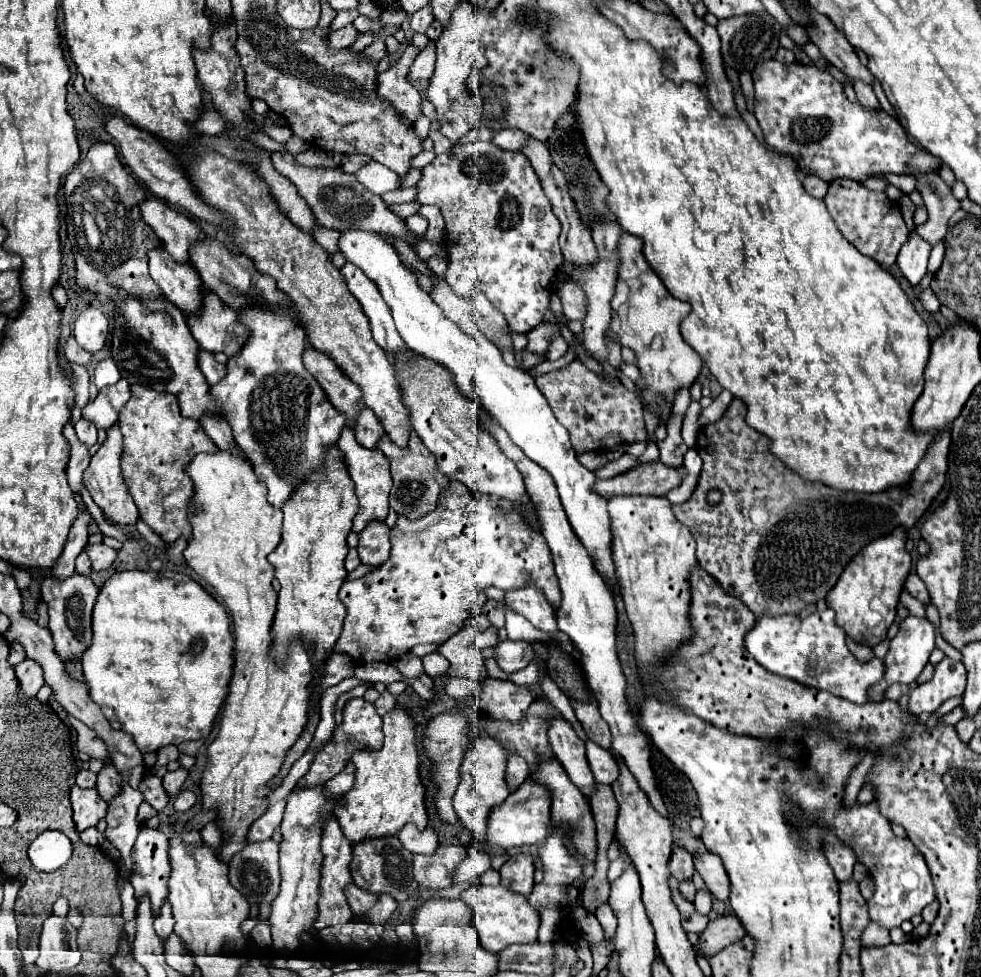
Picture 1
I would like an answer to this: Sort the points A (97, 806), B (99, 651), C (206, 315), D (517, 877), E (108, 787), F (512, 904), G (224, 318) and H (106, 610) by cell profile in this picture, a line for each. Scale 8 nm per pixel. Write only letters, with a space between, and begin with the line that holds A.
A
B H
C G
D
E
F

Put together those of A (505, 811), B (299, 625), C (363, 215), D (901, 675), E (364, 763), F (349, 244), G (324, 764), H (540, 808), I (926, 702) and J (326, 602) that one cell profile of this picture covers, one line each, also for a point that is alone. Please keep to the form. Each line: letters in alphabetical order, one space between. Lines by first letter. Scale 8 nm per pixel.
A H
B J
C
D
E
F
G
I

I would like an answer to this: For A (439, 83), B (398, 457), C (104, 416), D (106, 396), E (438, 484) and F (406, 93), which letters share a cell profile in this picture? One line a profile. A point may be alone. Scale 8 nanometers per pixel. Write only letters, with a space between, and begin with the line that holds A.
A
B E
C D
F

